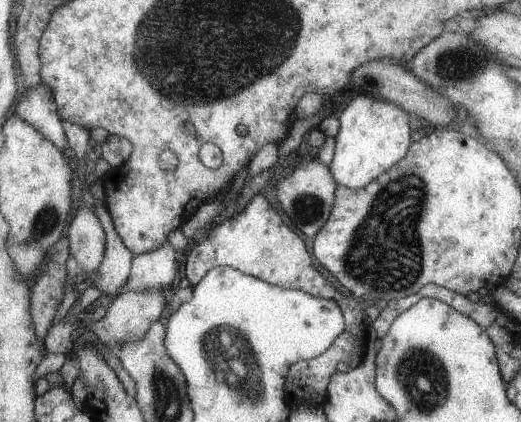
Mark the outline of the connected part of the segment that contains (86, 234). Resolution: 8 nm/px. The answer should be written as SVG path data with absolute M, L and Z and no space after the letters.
M83 204L79 205L65 233L69 238L69 253L73 254L81 277L90 276L99 267L105 249L105 234L97 216Z

